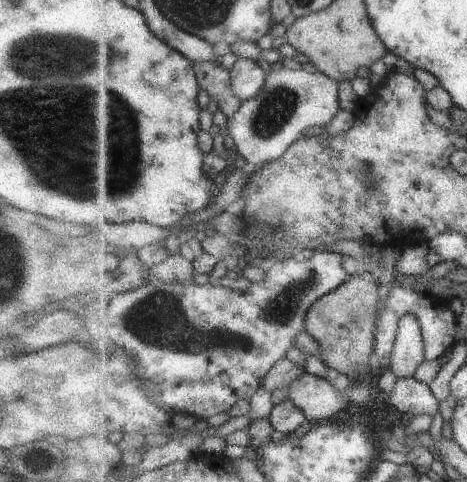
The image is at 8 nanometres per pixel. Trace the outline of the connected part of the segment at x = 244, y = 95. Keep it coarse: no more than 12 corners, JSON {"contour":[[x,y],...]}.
{"contour":[[253,58],[232,67],[235,93],[245,103],[269,75]]}

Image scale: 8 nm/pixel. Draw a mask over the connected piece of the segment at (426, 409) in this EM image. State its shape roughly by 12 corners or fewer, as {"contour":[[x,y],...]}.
{"contour":[[399,378],[391,405],[407,417],[434,417],[440,400],[430,383]]}

